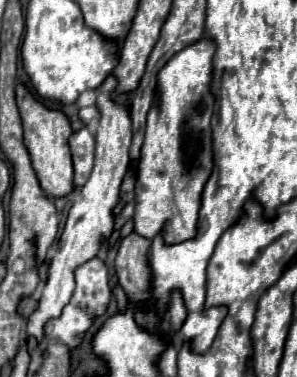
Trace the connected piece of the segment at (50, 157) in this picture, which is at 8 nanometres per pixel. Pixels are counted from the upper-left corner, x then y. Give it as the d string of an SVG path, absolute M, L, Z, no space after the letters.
M24 84L16 86L16 102L22 118L22 128L24 128L24 144L32 158L32 166L36 170L40 186L44 188L44 192L48 192L54 198L66 196L74 188L72 158L68 146L68 140L72 136L72 126L68 116L62 110L48 110Z

